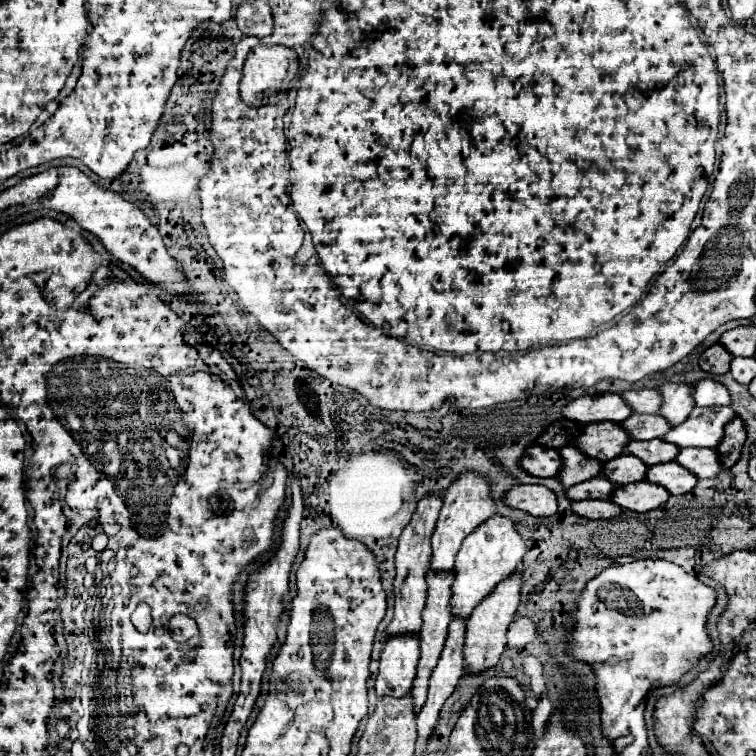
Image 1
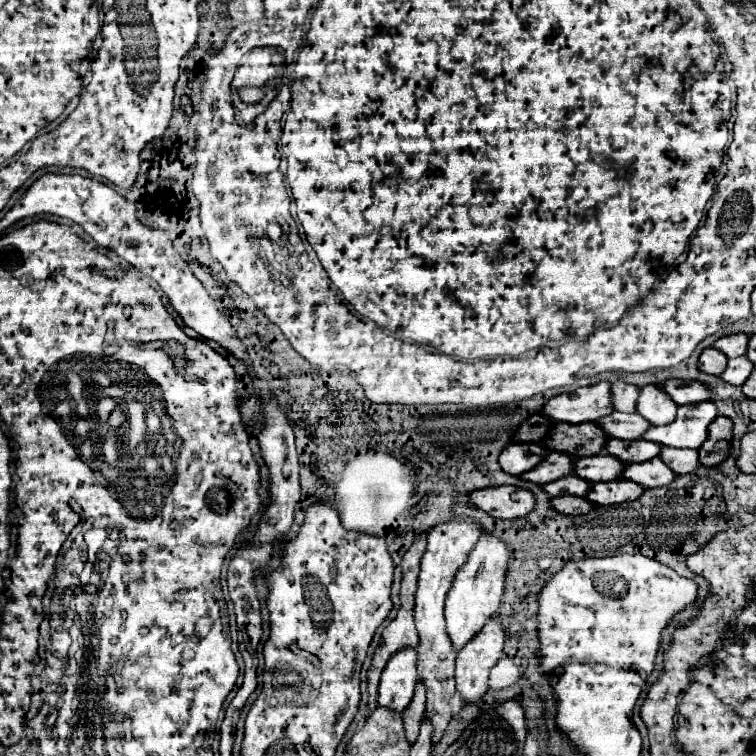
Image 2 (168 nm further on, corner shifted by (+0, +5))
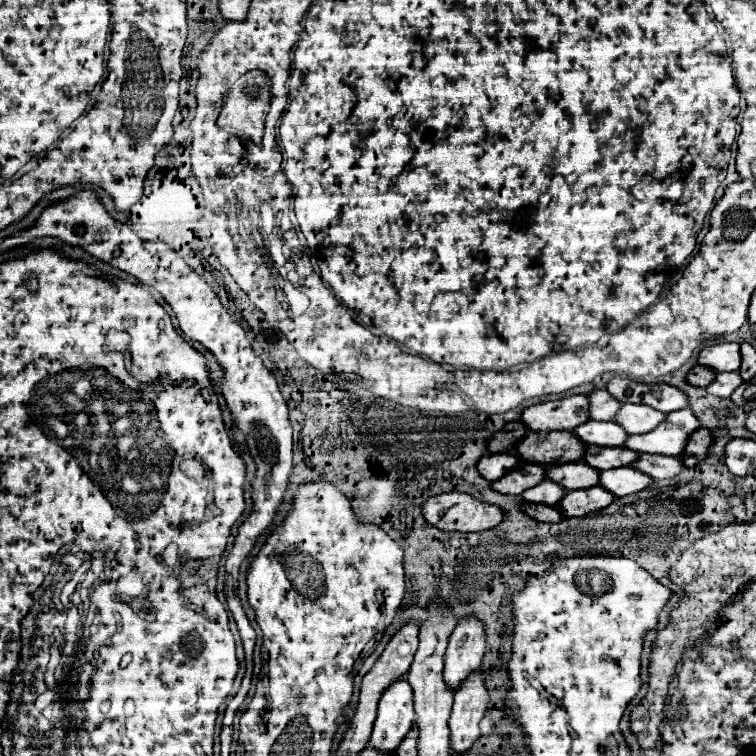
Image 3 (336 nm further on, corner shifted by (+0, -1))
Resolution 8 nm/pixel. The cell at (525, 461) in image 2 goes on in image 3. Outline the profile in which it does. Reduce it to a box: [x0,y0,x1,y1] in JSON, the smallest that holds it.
[480,453,520,481]

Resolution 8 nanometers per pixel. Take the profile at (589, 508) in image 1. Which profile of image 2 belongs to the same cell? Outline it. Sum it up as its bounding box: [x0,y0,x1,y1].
[552,495,594,515]

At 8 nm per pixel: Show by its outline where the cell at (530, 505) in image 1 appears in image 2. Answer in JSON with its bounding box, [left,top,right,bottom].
[468,485,534,519]

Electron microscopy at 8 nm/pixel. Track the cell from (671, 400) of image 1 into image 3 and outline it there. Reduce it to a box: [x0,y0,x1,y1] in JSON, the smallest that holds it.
[616,403,664,435]

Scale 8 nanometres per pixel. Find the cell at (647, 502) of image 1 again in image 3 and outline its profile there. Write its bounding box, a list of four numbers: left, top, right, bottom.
[558,487,614,517]

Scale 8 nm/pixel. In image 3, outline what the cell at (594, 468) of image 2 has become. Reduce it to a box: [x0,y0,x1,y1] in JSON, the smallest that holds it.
[548,461,600,491]

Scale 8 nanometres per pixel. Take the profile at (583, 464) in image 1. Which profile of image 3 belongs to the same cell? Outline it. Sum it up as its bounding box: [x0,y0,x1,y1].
[492,463,546,495]

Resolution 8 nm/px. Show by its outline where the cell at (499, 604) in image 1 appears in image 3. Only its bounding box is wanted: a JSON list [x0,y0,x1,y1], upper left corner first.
[450,671,488,751]

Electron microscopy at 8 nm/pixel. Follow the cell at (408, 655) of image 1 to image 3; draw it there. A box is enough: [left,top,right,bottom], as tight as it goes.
[370,677,414,751]

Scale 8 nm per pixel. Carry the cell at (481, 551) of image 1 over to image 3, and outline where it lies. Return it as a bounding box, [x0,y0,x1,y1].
[444,617,486,689]

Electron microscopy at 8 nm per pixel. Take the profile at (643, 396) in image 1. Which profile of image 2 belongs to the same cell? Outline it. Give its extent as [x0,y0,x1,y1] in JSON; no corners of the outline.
[612,381,640,413]

